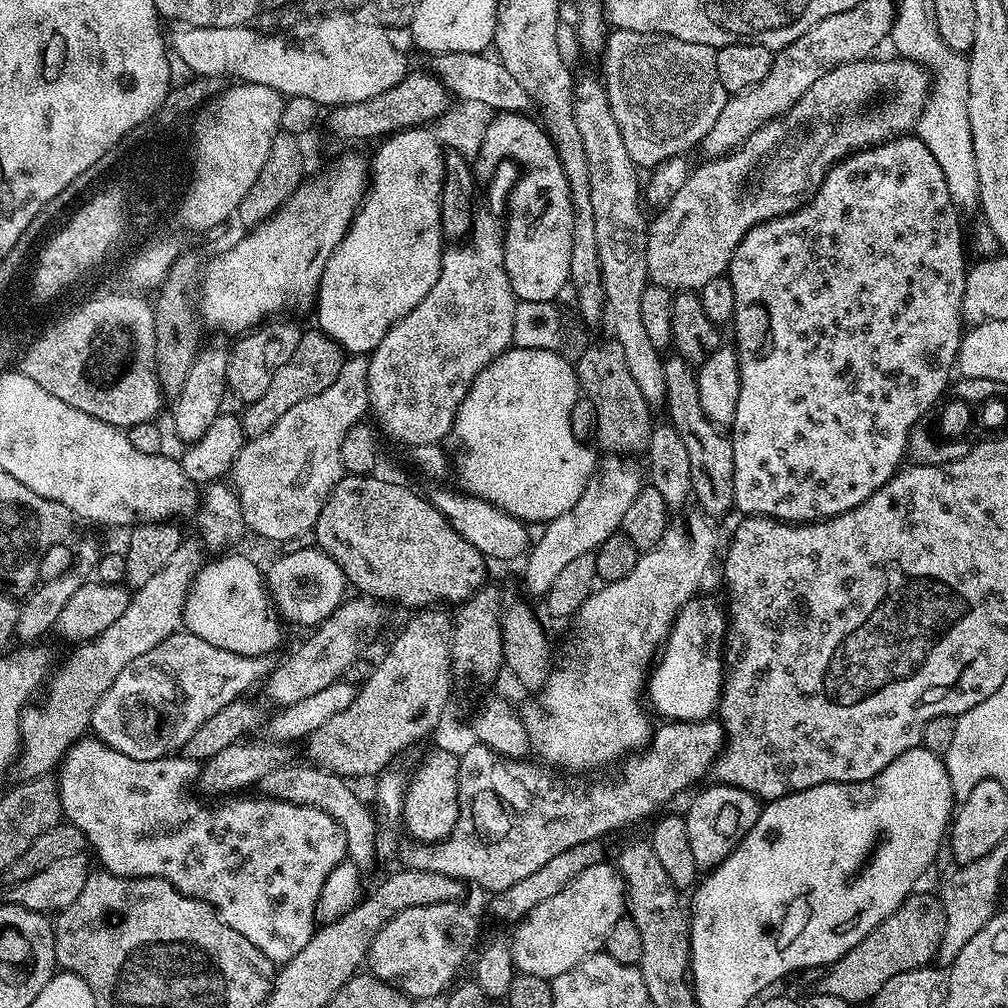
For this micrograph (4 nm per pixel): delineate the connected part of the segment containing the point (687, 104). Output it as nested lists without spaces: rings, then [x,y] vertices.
[[[621,28],[609,31],[604,41],[602,81],[608,92],[610,108],[626,144],[626,151],[637,169],[651,170],[675,156],[691,153],[691,148],[701,143],[704,135],[714,126],[722,106],[730,93],[718,78],[716,49],[698,42],[682,42],[673,36],[657,32],[635,32]]]

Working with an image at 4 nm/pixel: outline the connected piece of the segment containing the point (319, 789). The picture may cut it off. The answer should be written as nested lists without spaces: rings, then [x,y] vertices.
[[[311,762],[296,763],[283,764],[278,770],[270,770],[270,774],[263,775],[258,783],[259,790],[264,791],[261,793],[269,800],[303,804],[306,808],[317,808],[330,814],[330,818],[334,818],[334,822],[338,822],[346,834],[347,859],[353,860],[360,869],[368,870],[372,859],[378,856],[378,827],[372,818],[373,809],[369,805],[368,809],[363,798],[354,789],[348,788],[349,781],[345,777],[327,772]]]

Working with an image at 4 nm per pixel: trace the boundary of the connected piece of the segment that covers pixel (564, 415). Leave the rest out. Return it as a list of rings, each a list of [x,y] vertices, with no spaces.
[[[509,348],[474,378],[452,423],[450,436],[456,439],[454,472],[456,468],[460,475],[459,487],[525,522],[547,522],[566,514],[582,498],[582,490],[586,490],[598,463],[597,453],[592,453],[572,429],[572,411],[582,393],[573,361],[560,355],[564,354],[556,350]]]

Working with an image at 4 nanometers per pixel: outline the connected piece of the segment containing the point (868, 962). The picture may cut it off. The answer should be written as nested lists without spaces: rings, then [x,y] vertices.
[[[913,891],[906,897],[898,910],[874,926],[874,930],[870,930],[870,934],[866,934],[866,938],[854,946],[854,950],[827,965],[823,973],[825,976],[818,984],[819,991],[834,994],[834,998],[842,998],[848,1005],[856,1006],[863,1000],[875,1000],[882,986],[886,986],[894,974],[906,974],[906,970],[931,965],[936,960],[944,934],[944,905],[933,893],[931,896],[928,892],[920,891]]]

